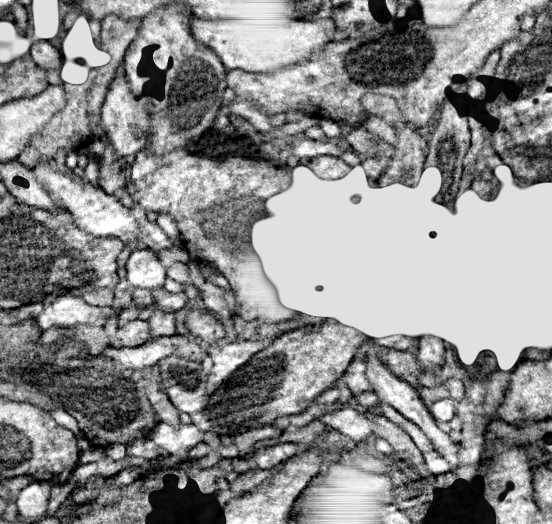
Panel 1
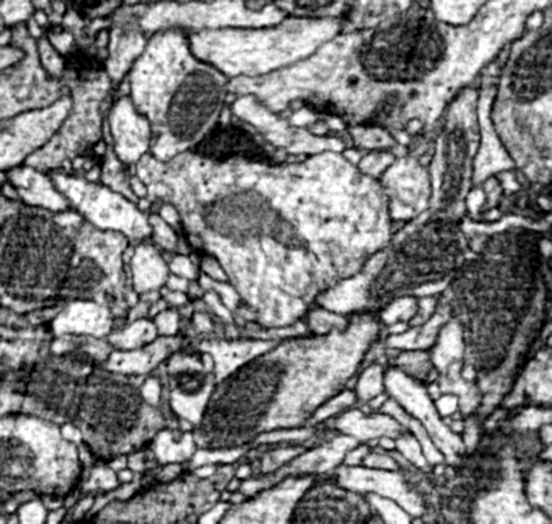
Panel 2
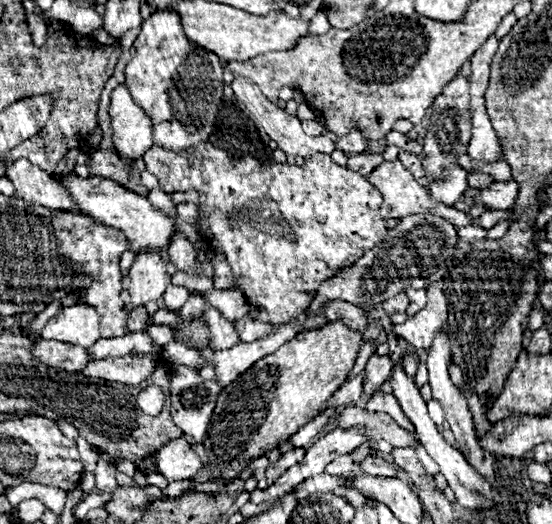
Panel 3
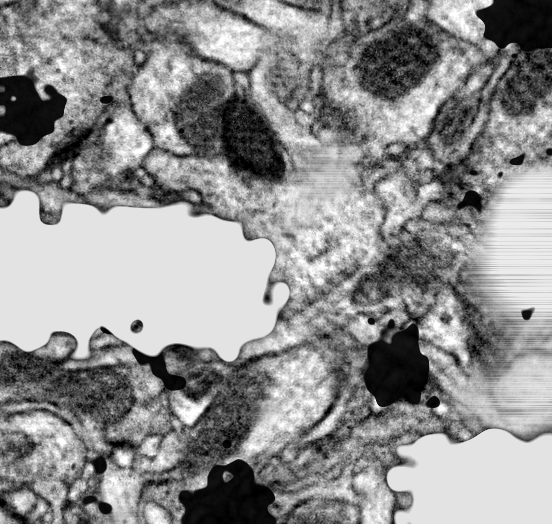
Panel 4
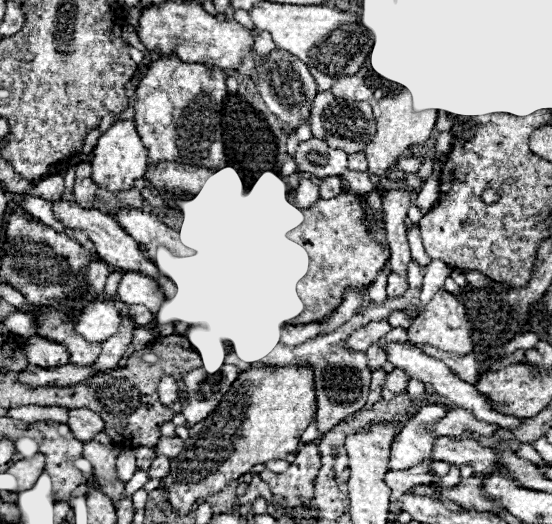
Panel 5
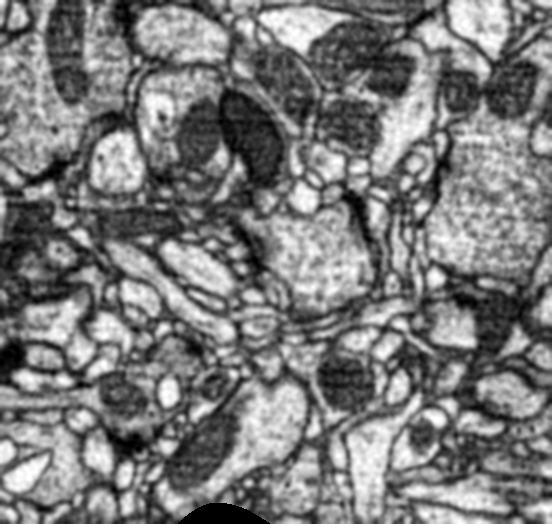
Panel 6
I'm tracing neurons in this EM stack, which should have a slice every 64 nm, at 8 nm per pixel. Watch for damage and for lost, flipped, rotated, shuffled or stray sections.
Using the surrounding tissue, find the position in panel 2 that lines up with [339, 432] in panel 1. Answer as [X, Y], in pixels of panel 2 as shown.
[343, 432]

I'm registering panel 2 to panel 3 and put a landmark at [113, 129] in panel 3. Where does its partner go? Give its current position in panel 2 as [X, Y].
[113, 142]

